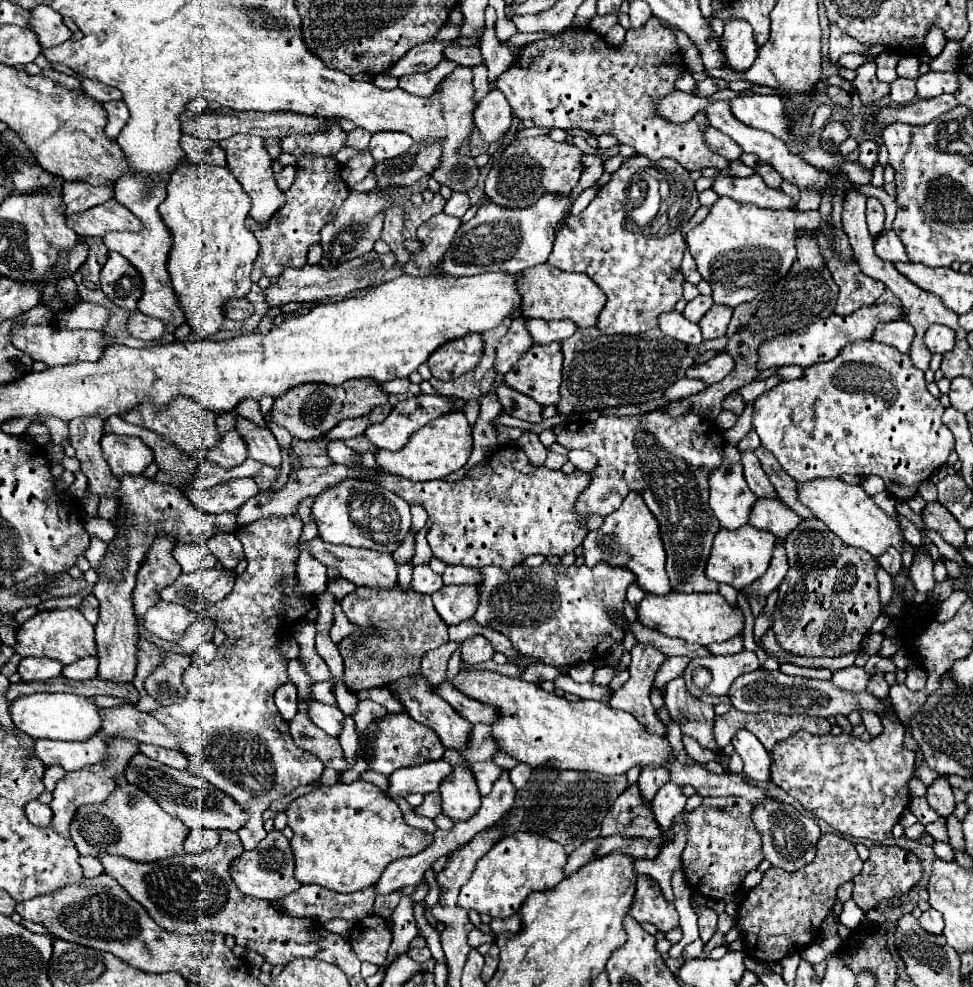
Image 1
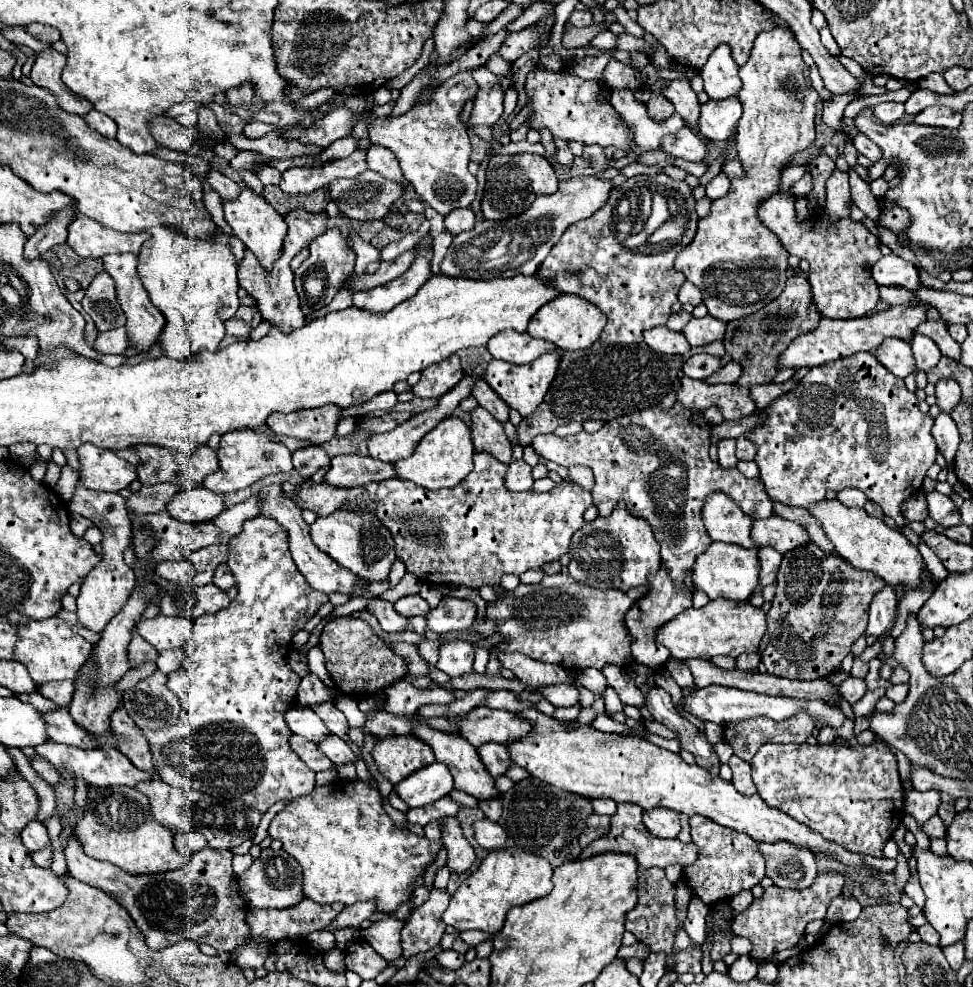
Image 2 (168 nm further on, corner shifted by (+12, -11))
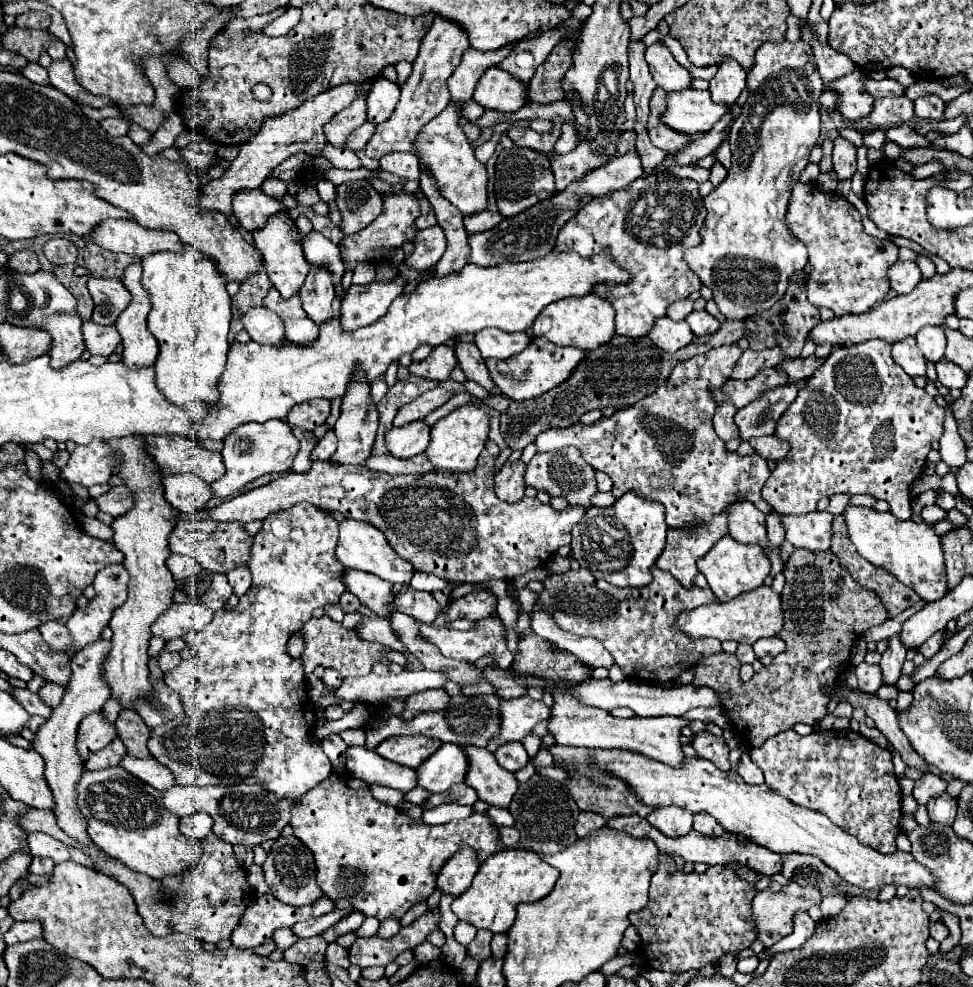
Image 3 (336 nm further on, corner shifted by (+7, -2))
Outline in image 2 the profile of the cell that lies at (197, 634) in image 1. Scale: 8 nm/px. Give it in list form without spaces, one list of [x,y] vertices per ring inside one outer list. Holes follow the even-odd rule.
[[[162,651],[158,655],[158,661],[156,663],[158,663],[158,669],[168,675],[168,673],[172,673],[172,671],[176,671],[180,667],[180,657],[174,651]]]

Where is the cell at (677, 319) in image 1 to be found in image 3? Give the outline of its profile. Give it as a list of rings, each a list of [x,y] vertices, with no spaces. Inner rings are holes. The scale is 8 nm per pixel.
[[[667,316],[659,318],[653,326],[653,330],[649,332],[649,338],[653,340],[653,344],[669,354],[677,352],[679,348],[687,346],[693,340],[693,332],[685,322],[675,322]]]

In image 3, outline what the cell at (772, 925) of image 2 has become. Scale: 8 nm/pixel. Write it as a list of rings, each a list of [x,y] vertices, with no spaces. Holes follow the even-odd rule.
[[[791,882],[787,886],[783,886],[781,892],[771,892],[769,888],[759,892],[753,898],[753,918],[757,924],[757,938],[765,944],[765,948],[771,948],[775,942],[779,942],[781,938],[789,936],[793,932],[793,914],[797,910],[809,910],[813,904],[821,902],[821,894],[817,888],[803,888],[797,882]]]

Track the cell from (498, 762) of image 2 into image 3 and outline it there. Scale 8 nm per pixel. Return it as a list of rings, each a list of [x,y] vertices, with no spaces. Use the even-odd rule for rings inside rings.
[[[511,742],[511,744],[505,744],[501,746],[497,752],[495,752],[495,758],[497,762],[507,768],[509,772],[517,772],[519,768],[523,768],[527,764],[527,752],[523,748],[521,742]]]

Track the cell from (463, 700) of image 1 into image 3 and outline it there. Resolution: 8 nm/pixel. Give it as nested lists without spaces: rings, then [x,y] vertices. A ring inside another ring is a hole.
[[[523,696],[519,700],[501,700],[501,734],[489,742],[489,752],[495,752],[499,746],[509,742],[521,742],[537,722],[549,718],[551,708],[543,700],[533,700]]]

